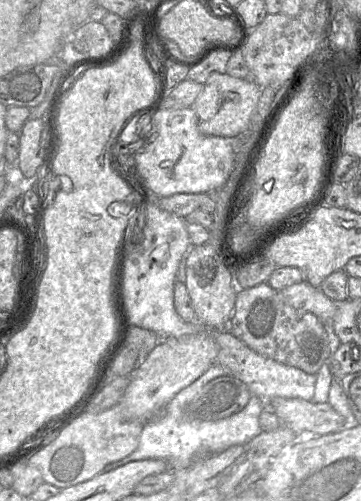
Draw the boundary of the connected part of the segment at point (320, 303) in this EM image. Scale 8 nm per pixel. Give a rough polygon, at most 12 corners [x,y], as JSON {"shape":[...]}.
{"shape":[[307,281],[278,291],[288,305],[331,321],[337,303]]}

